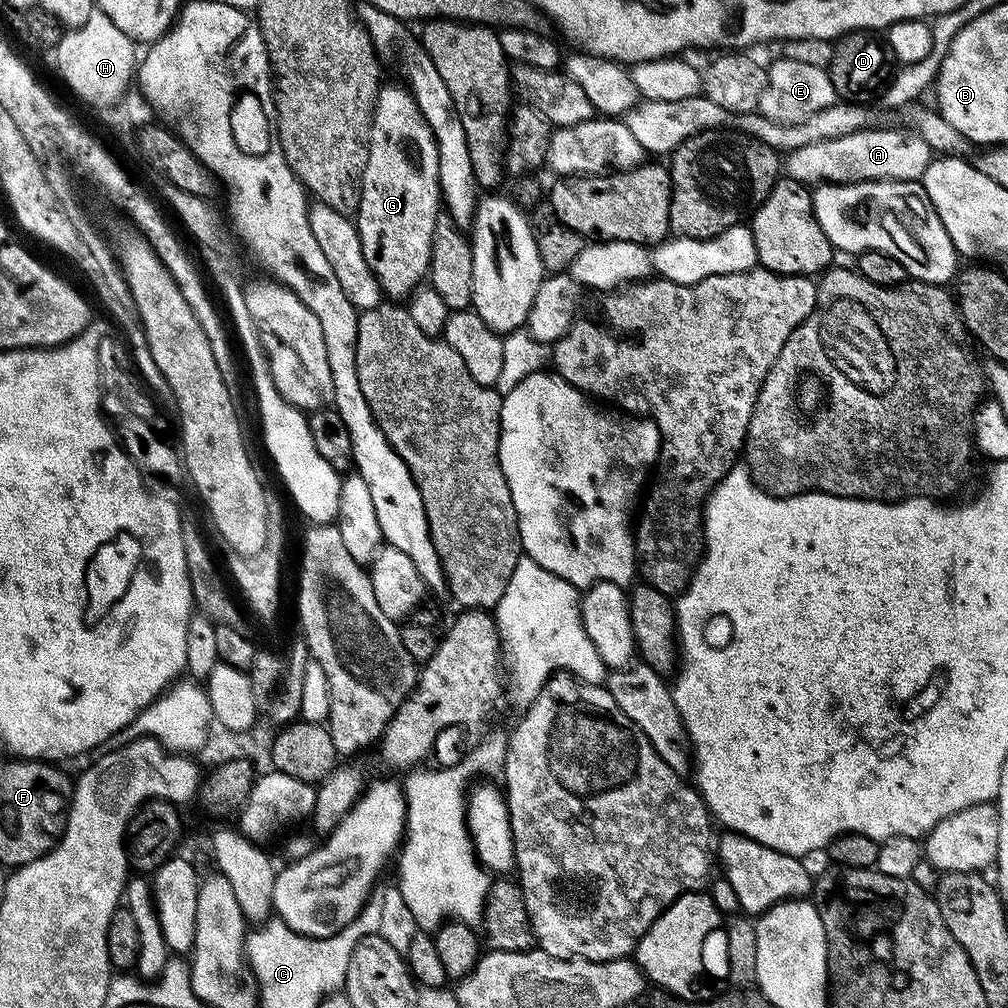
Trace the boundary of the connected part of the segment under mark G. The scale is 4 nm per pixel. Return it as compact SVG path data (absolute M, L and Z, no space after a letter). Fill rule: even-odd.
M381 87L372 115L366 170L360 178L360 204L354 213L354 223L362 242L362 254L366 254L366 262L370 270L374 270L385 297L396 302L403 301L425 283L436 217L441 212L438 146L434 134L407 87Z

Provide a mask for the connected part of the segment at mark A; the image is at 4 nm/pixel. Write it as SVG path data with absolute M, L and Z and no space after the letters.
M869 126L842 138L830 138L814 142L810 146L793 148L786 156L787 179L797 180L809 186L826 184L861 184L867 180L914 180L923 177L928 165L934 159L932 148L920 137L919 132L904 128L876 128Z

